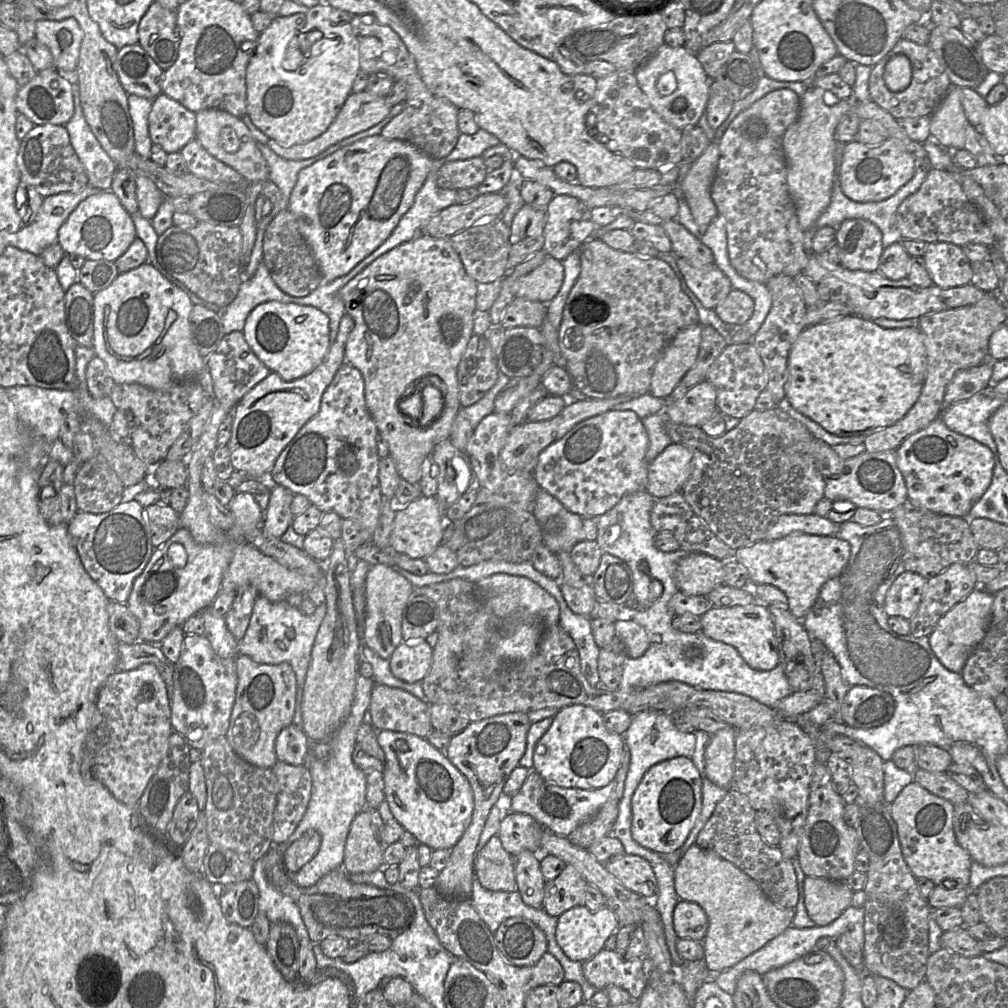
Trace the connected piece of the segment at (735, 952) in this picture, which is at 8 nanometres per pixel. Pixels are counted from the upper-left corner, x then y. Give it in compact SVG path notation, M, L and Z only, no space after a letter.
M693 844L674 867L675 889L681 900L695 902L706 912L709 927L703 940L704 962L711 974L734 966L780 935L793 924L795 909L776 905L749 875L712 850Z

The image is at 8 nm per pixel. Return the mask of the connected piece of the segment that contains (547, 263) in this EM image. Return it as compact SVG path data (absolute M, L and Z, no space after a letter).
M547 255L544 261L516 283L516 297L548 304L559 292L564 280L562 261Z

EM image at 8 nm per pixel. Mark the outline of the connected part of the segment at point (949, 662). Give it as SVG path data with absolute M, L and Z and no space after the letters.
M982 588L974 589L941 617L934 631L928 636L932 651L950 671L960 673L971 653L985 637L991 620L994 596L995 594Z

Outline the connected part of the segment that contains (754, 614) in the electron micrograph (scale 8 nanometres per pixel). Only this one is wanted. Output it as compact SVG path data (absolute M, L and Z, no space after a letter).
M757 600L744 606L713 607L701 616L701 626L707 637L734 647L752 669L769 671L780 664L772 616L768 606Z

